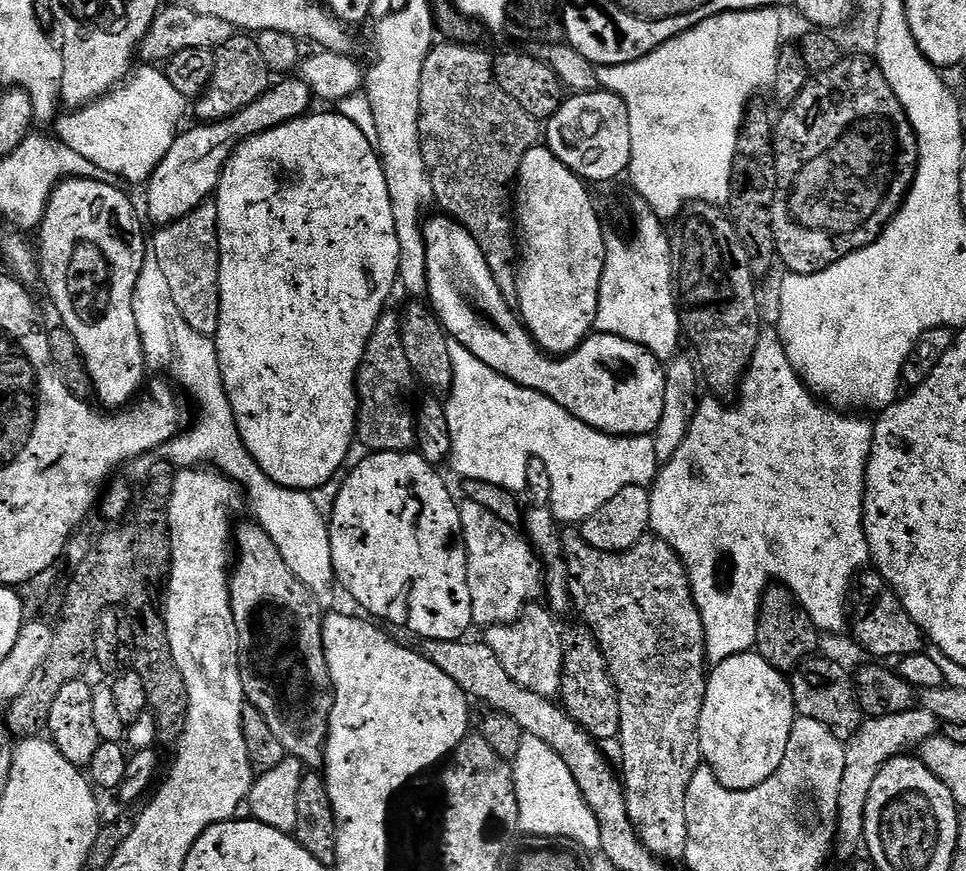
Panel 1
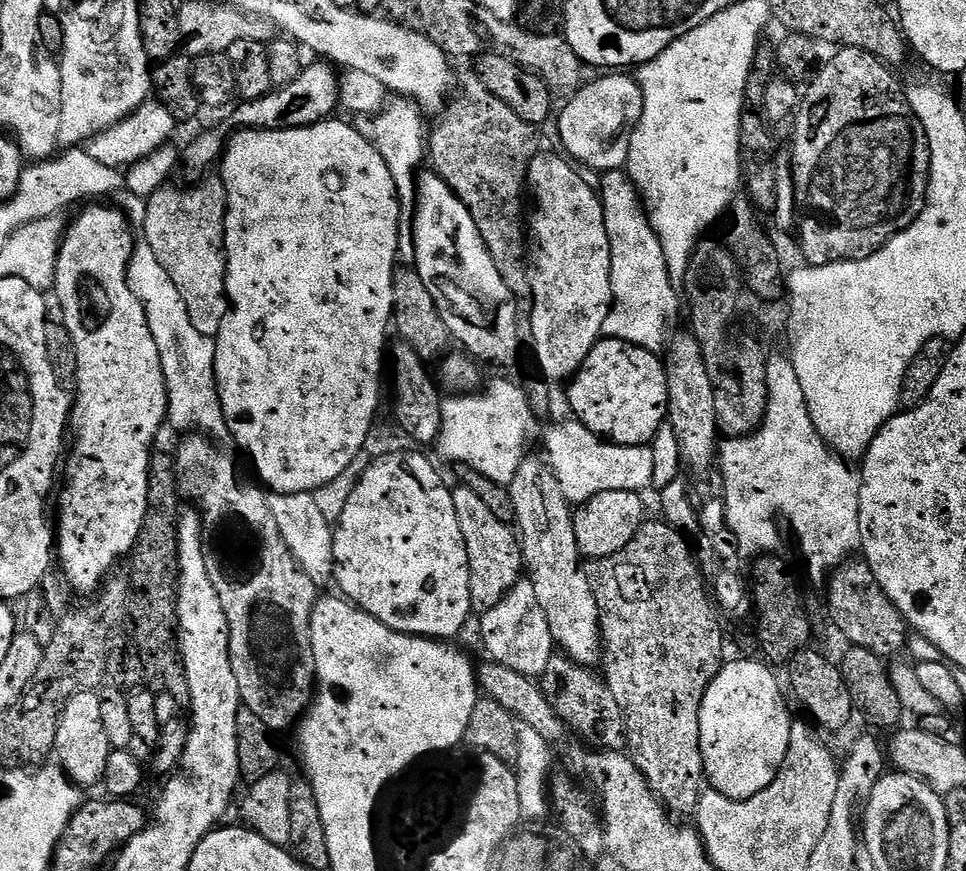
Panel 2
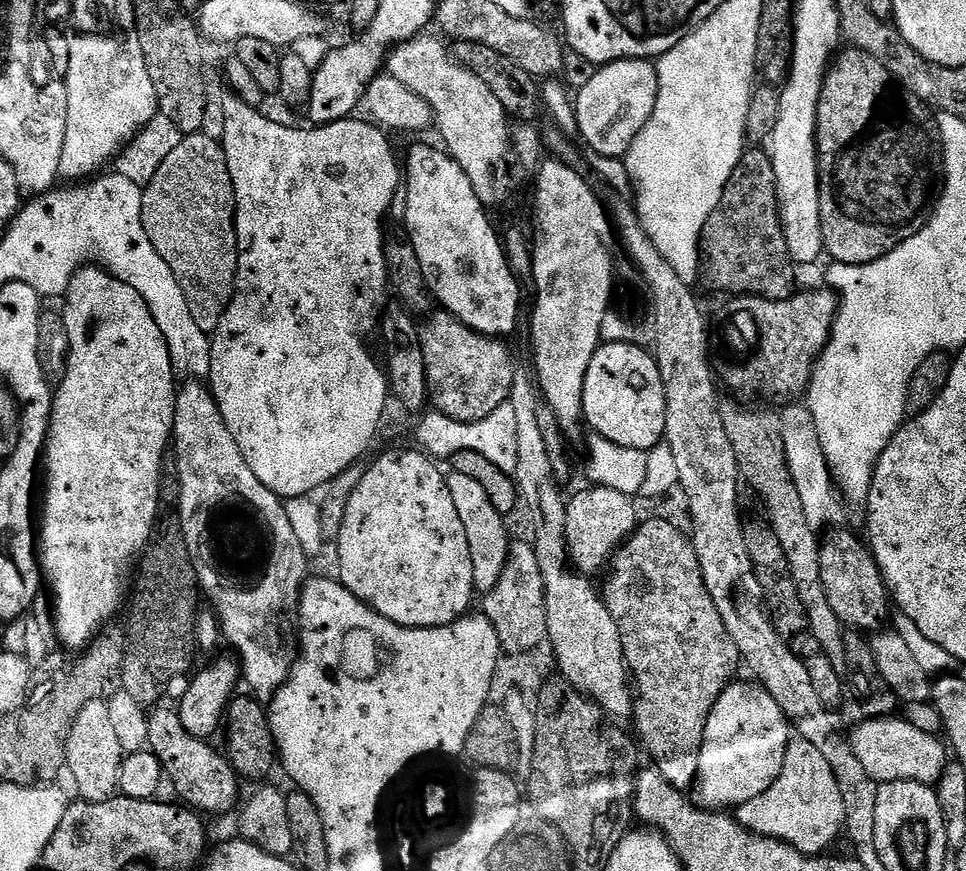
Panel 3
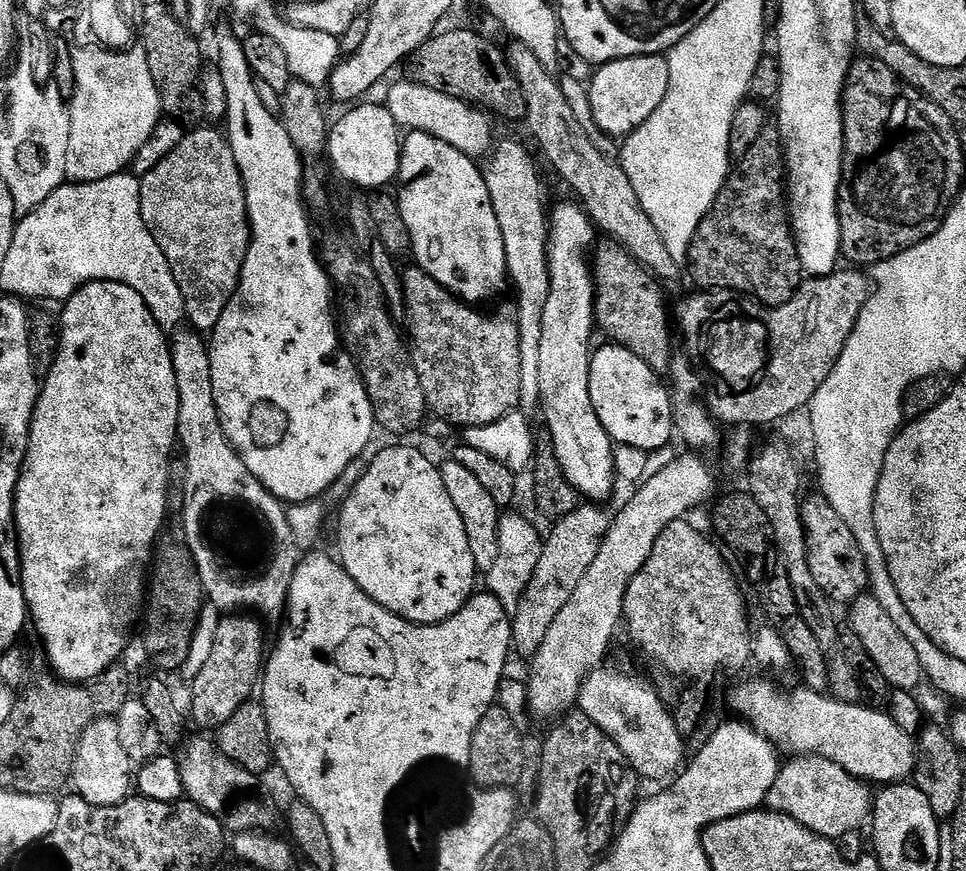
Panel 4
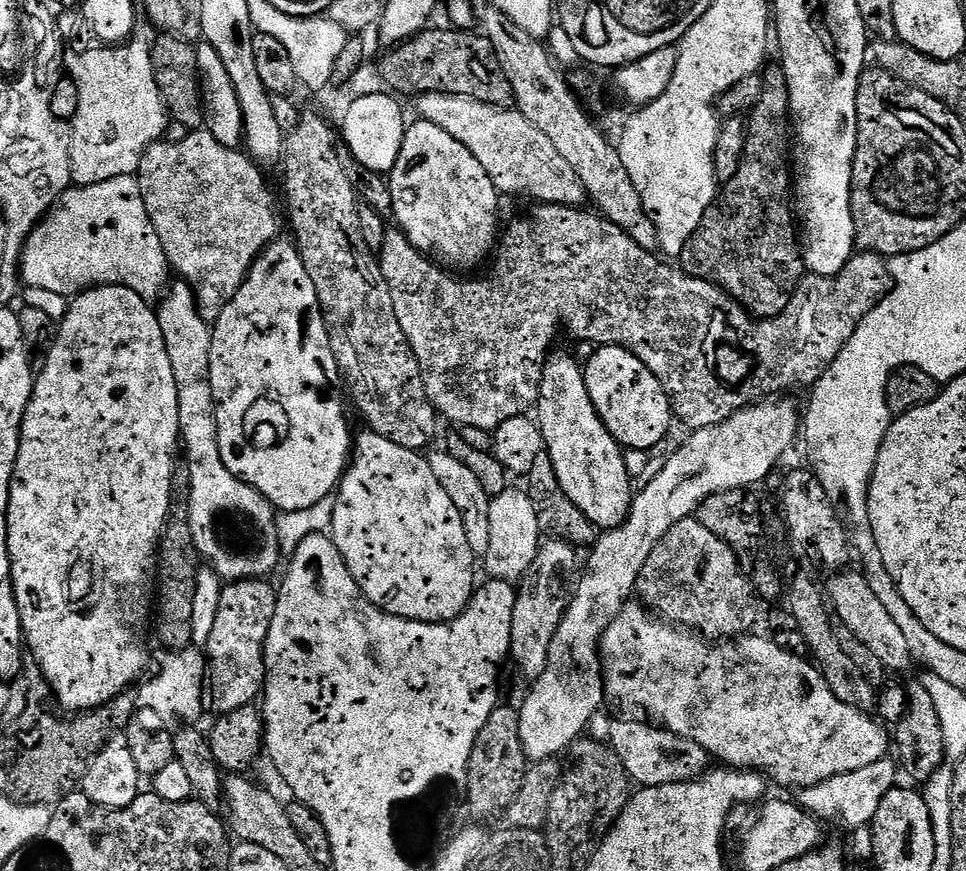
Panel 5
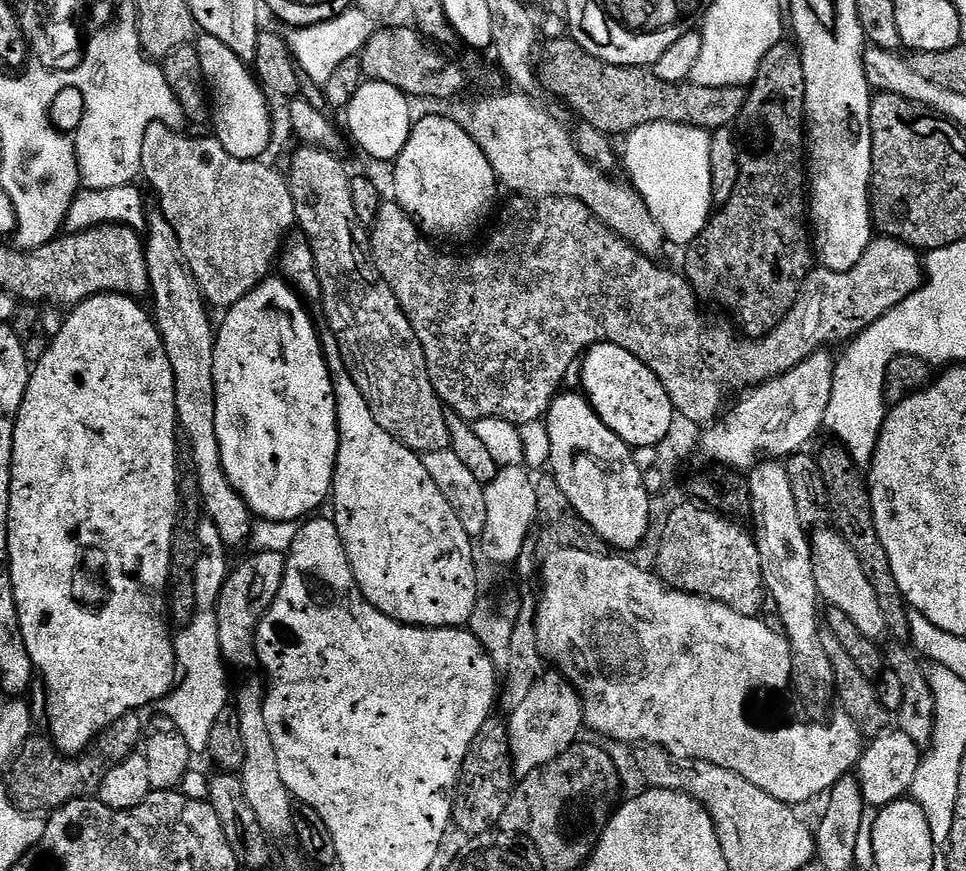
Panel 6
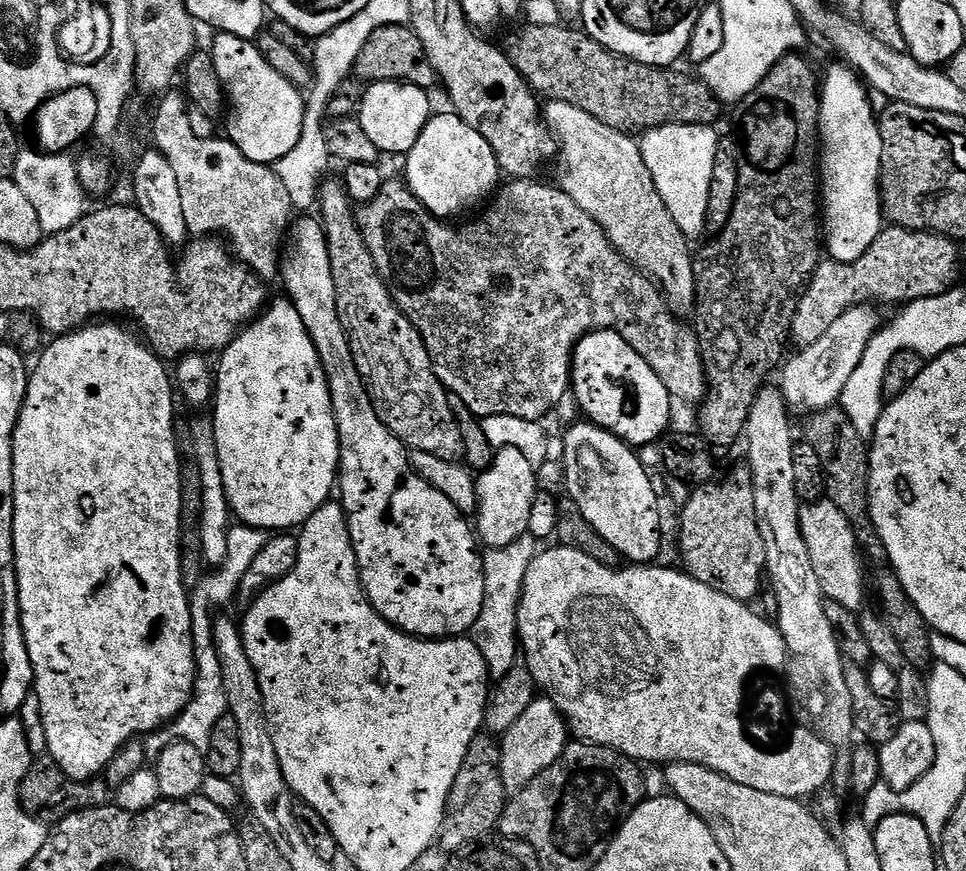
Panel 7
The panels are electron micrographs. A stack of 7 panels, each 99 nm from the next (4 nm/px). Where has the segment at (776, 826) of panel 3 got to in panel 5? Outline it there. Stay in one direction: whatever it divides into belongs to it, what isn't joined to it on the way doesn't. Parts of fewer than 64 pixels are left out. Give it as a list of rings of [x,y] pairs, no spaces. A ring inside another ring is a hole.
[[[892,758],[874,762],[874,766],[862,766],[862,770],[854,770],[850,774],[842,774],[830,778],[821,784],[799,789],[798,803],[804,811],[821,822],[841,820],[848,828],[860,828],[871,825],[874,814],[878,814],[878,806],[892,788],[897,787],[896,764]]]

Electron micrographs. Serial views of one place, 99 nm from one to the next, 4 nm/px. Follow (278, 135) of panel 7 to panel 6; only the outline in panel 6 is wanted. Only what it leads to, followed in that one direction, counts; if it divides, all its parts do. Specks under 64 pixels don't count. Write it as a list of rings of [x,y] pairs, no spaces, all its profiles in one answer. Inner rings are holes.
[[[201,35],[194,44],[210,93],[210,124],[216,127],[214,138],[239,160],[260,160],[272,144],[272,112],[268,109],[269,93],[261,87],[253,69],[230,46],[218,38]]]

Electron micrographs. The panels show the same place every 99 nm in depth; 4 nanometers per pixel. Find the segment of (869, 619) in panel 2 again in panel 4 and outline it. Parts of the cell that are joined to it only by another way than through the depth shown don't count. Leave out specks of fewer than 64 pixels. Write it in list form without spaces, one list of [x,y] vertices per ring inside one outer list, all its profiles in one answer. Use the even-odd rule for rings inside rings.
[[[819,494],[805,495],[800,505],[800,513],[806,534],[810,574],[814,574],[818,590],[826,593],[833,605],[851,605],[853,600],[868,592],[866,558],[862,558],[862,550],[854,539],[854,533],[846,526],[846,522],[842,522],[842,518],[834,511],[834,506],[830,506],[830,502],[826,502],[826,498]]]

